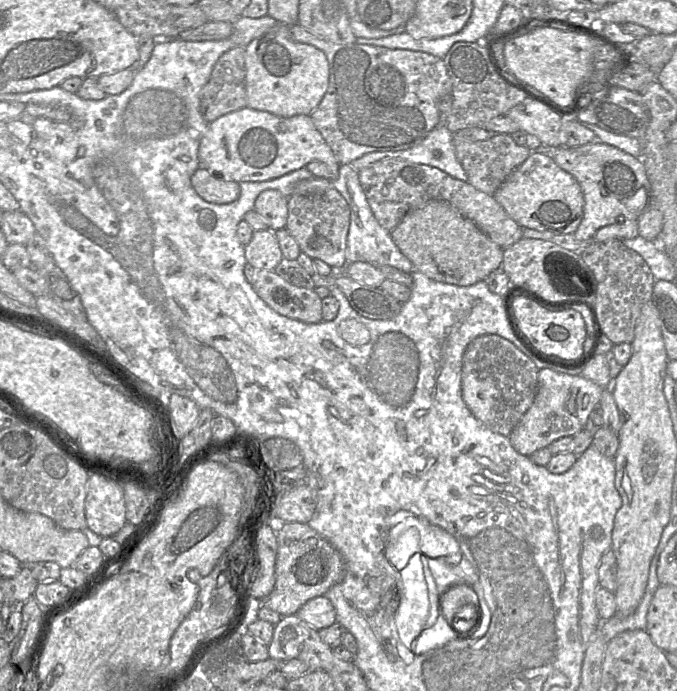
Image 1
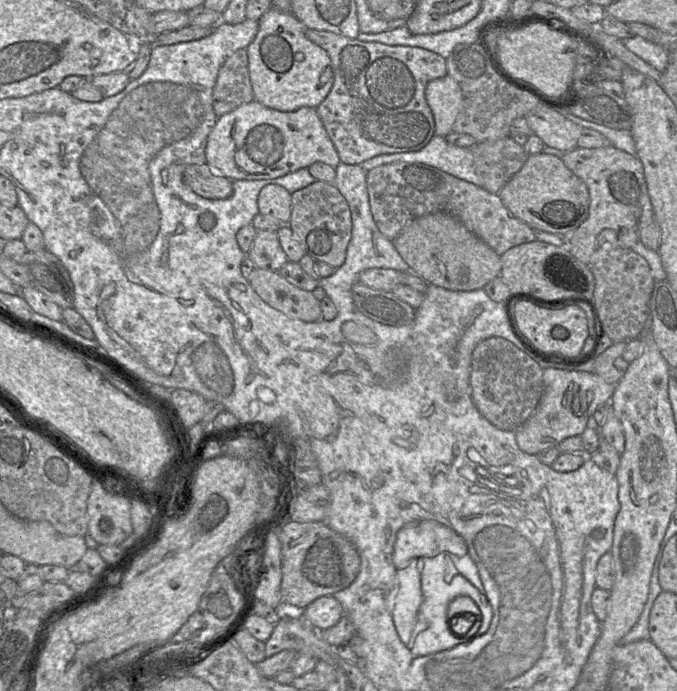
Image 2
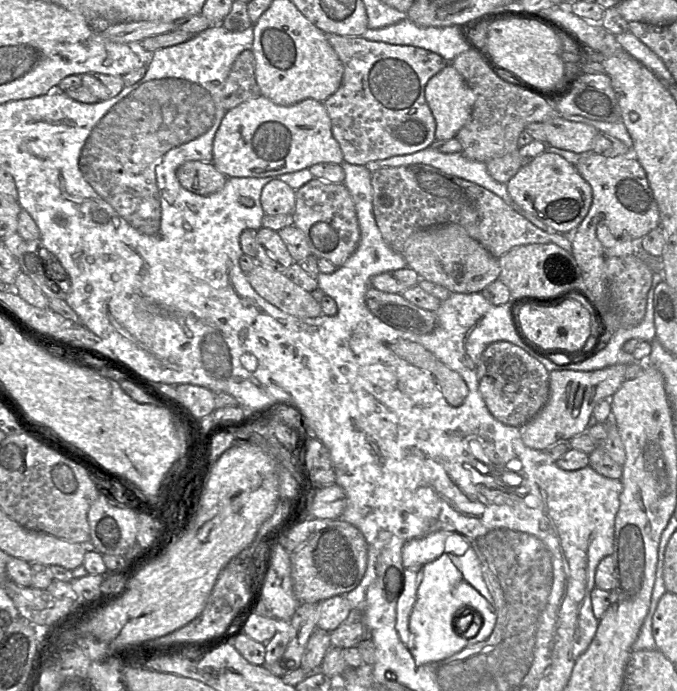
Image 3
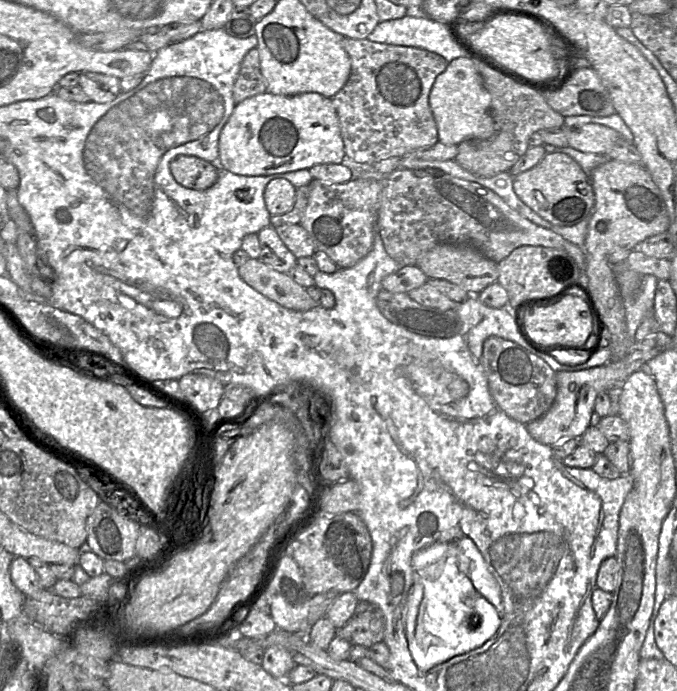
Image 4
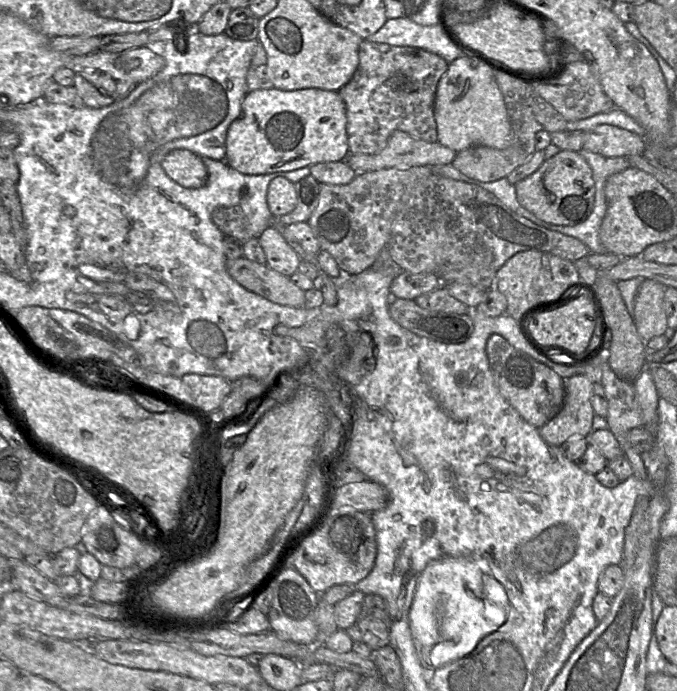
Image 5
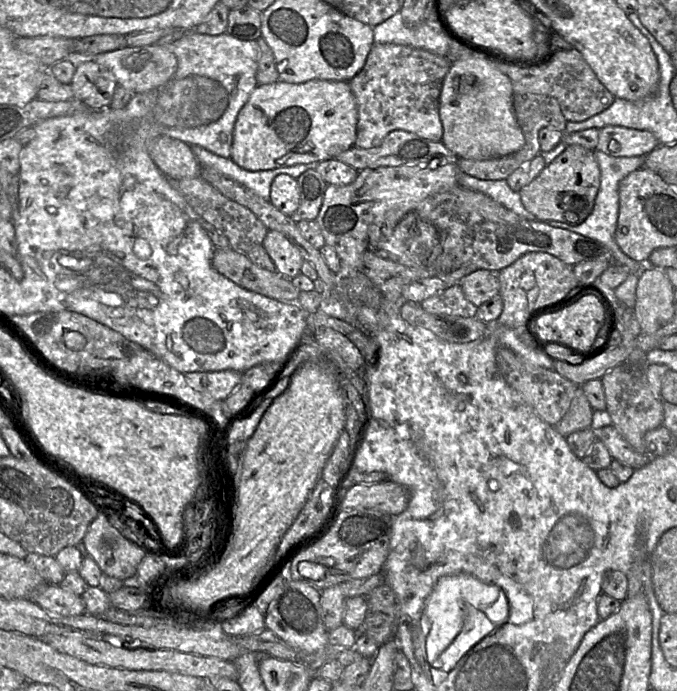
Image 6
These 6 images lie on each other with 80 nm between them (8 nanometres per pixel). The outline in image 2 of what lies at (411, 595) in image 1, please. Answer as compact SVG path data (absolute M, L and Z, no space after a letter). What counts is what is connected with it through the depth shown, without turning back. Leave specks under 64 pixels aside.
M413 559L405 569L398 570L400 588L393 609L393 622L401 642L410 651L415 643L416 636L412 633L422 603L421 572L418 559Z

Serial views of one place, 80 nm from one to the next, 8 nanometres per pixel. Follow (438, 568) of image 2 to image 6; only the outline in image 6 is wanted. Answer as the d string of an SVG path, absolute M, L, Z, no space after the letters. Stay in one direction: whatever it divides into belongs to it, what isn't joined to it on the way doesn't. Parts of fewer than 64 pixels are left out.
M465 574L439 579L425 600L419 619L419 647L424 667L431 671L449 672L482 638L505 623L508 604L503 591Z

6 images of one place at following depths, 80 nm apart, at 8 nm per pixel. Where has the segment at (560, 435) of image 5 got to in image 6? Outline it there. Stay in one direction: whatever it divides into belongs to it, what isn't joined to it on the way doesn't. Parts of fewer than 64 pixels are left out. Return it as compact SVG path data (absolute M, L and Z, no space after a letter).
M579 386L568 411L554 427L564 438L574 432L589 429L592 422L593 411L594 410L591 408L585 394Z

